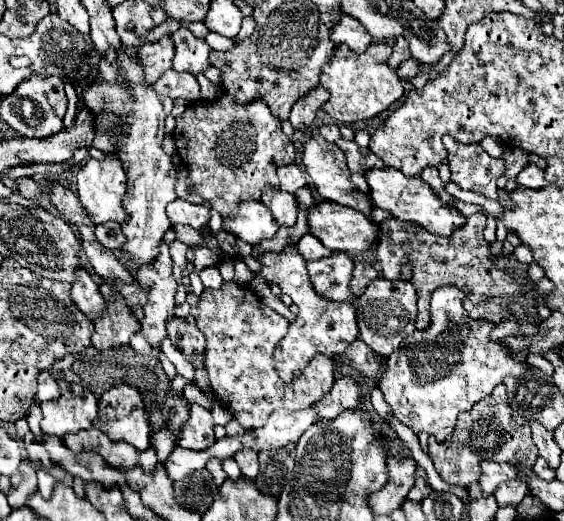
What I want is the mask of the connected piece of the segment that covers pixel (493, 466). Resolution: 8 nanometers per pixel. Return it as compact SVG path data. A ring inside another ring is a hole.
M483 460L481 464L481 488L485 492L485 496L493 494L495 488L501 484L501 482L511 482L511 480L517 480L517 482L527 482L521 472L513 466L513 464L497 464L497 462L491 462L491 460Z

